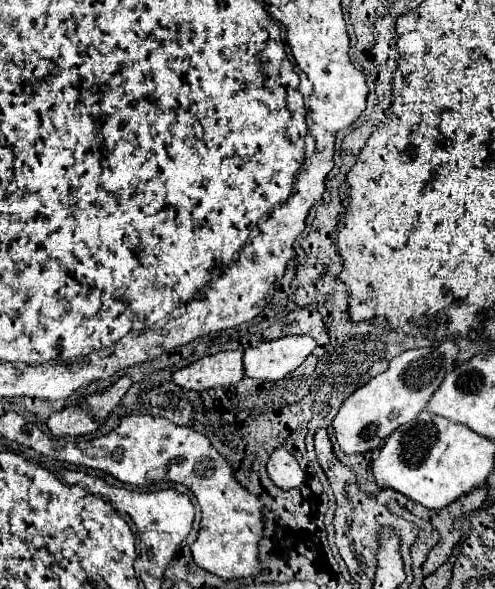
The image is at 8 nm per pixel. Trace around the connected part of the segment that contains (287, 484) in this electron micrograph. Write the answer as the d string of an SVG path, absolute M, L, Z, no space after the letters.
M278 446L272 452L268 460L268 476L280 488L296 488L306 480L306 474L302 472L298 460L284 446Z

